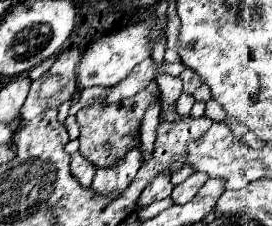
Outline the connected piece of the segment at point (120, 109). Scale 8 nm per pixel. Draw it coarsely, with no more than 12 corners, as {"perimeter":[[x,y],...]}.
{"perimeter":[[158,85],[76,113],[80,153],[110,167],[132,143]]}

